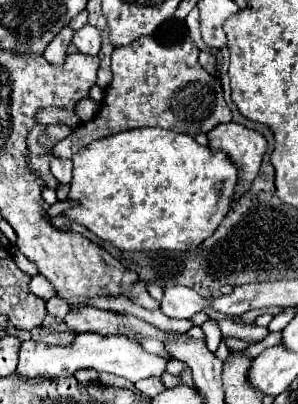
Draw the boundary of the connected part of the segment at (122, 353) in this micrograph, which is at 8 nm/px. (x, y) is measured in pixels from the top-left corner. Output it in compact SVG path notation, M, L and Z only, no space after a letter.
M78 334L68 346L49 346L44 343L28 340L20 344L20 362L16 374L20 380L36 380L36 378L66 378L74 376L78 370L94 368L98 372L110 372L122 376L130 382L138 382L142 378L160 376L166 370L166 358L148 354L138 342L128 340L126 336L100 336L100 334Z

